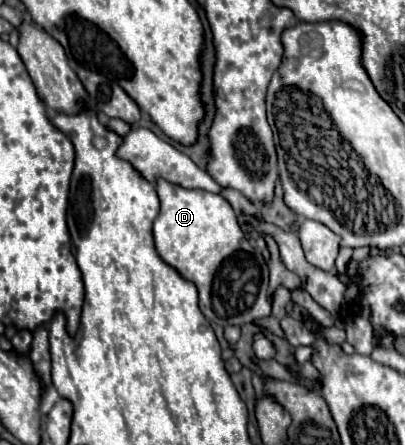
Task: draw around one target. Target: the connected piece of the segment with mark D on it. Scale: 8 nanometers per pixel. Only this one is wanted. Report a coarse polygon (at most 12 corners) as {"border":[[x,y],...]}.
{"border":[[155,182],[159,256],[203,316],[271,314],[269,270],[221,194]]}

